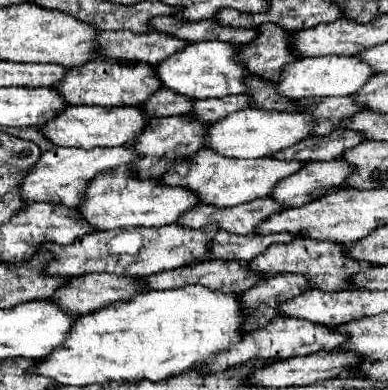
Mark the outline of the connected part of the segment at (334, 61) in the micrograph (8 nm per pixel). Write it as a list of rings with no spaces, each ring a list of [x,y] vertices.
[[[320,56],[320,58],[296,58],[294,62],[286,64],[280,72],[280,80],[276,84],[278,94],[290,100],[304,100],[304,98],[328,98],[328,96],[350,96],[358,92],[368,76],[372,76],[372,68],[360,62],[354,56]]]

